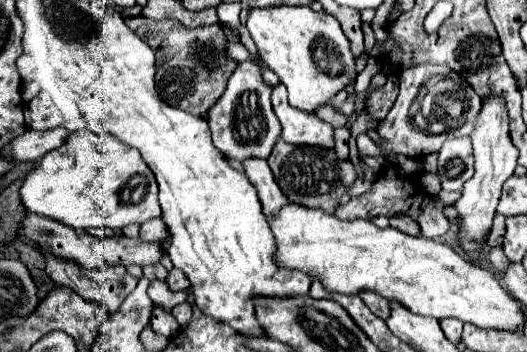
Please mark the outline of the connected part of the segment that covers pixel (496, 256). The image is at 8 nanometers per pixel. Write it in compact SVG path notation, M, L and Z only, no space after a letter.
M496 245L496 247L492 247L490 249L490 253L488 253L488 257L490 257L490 261L492 261L492 265L498 269L498 271L502 271L504 269L504 265L508 263L508 259L504 257L504 253L502 253L502 249L500 249L500 245Z

